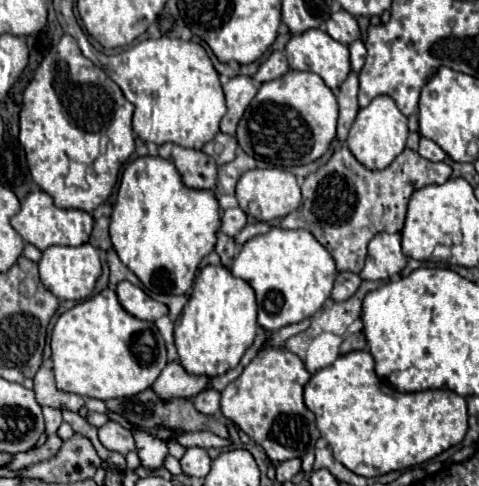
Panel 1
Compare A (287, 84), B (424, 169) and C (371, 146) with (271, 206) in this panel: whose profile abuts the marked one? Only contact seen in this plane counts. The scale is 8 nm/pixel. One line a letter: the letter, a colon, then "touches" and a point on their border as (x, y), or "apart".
A: touches (279, 167)
B: touches (298, 207)
C: apart

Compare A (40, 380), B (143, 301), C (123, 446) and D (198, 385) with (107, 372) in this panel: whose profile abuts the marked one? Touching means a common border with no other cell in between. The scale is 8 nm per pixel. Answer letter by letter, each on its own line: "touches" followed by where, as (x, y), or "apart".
A: touches (62, 389)
B: touches (127, 311)
C: apart
D: touches (159, 374)

